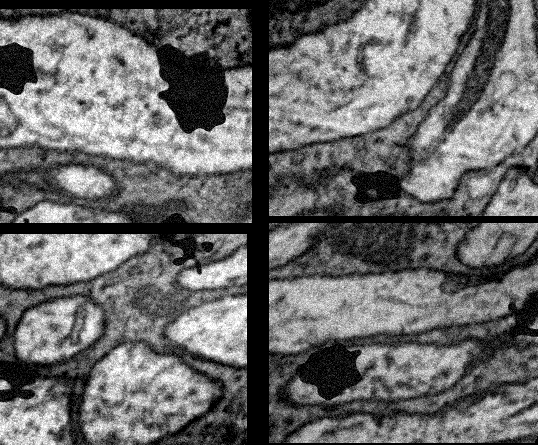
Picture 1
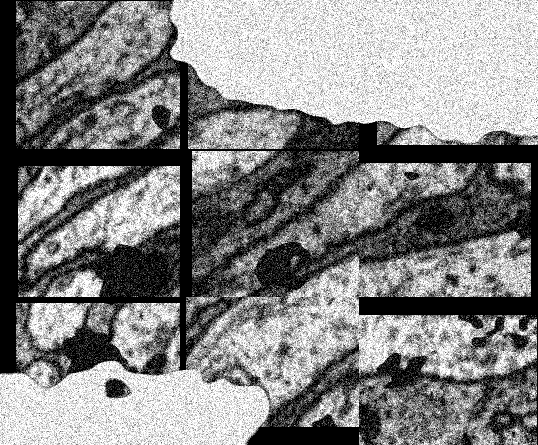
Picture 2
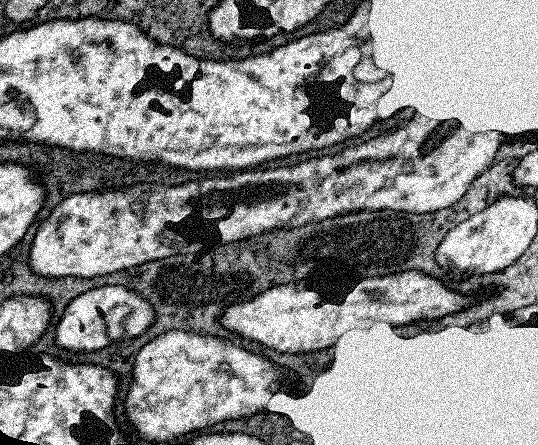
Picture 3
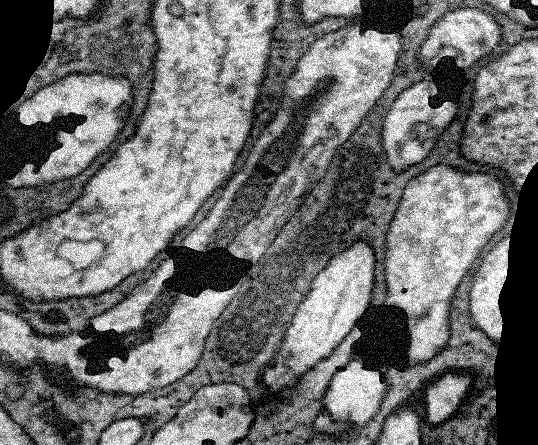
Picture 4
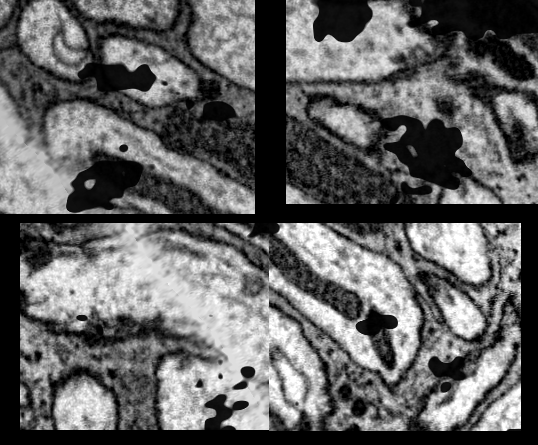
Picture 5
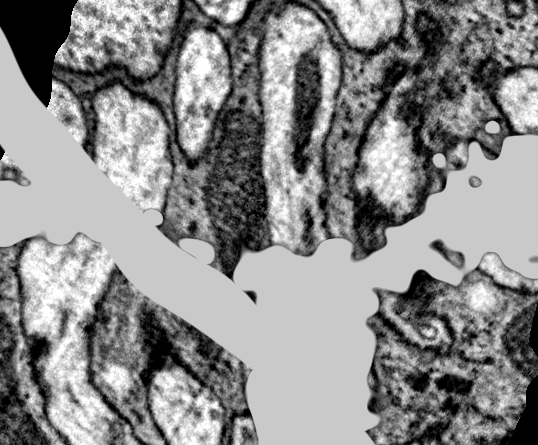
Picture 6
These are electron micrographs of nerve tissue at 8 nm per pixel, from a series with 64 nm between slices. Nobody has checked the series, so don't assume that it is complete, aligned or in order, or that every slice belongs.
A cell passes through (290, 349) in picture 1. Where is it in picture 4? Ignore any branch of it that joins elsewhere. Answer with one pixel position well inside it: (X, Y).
(340, 294)

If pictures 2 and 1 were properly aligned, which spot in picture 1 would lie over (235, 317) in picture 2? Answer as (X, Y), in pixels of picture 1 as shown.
(347, 126)

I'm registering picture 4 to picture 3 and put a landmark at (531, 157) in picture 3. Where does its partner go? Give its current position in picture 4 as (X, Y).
(100, 434)

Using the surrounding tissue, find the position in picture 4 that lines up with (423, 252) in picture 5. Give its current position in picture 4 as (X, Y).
(201, 394)

